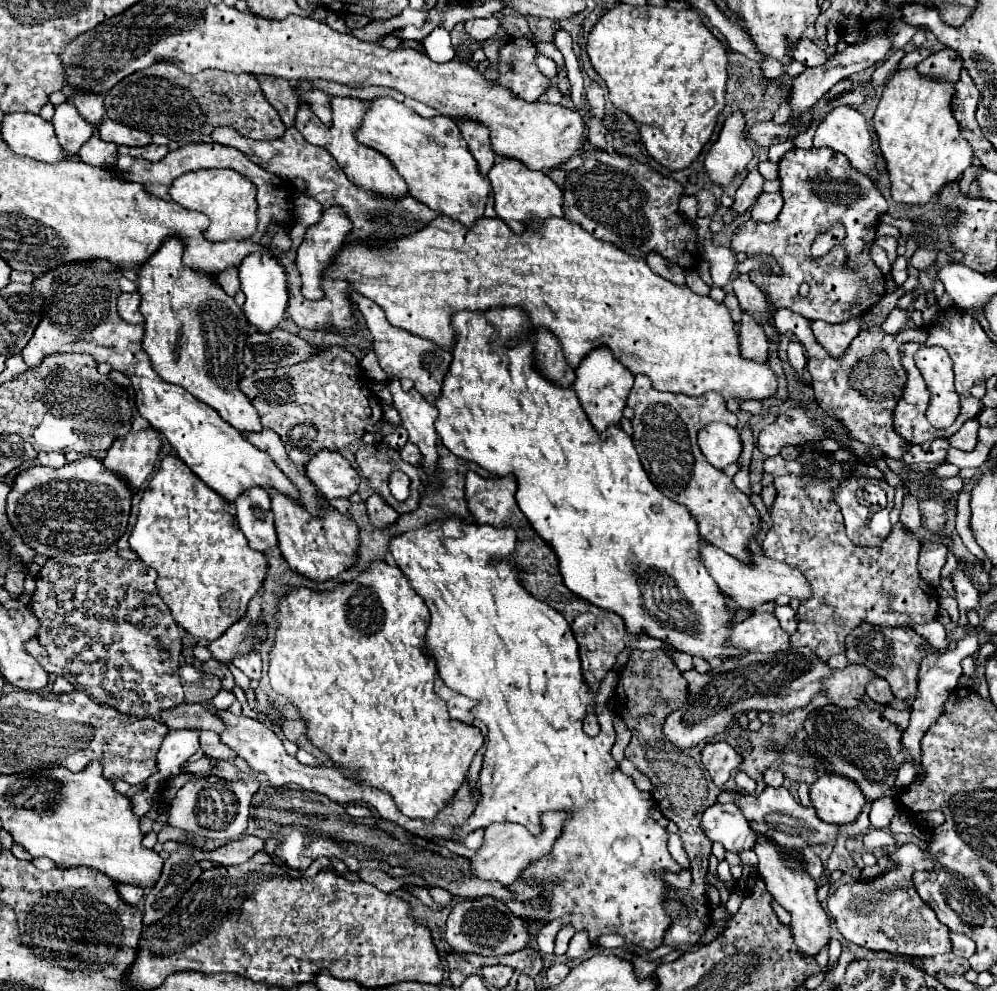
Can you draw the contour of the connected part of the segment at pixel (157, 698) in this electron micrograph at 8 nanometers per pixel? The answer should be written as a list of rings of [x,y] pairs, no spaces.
[[[104,550],[104,552],[92,552],[92,554],[80,554],[80,556],[56,556],[56,558],[48,558],[46,564],[42,566],[42,570],[36,576],[36,592],[32,596],[32,612],[40,618],[42,628],[38,630],[38,642],[48,650],[50,654],[50,662],[54,662],[56,666],[66,668],[76,682],[84,688],[84,692],[88,696],[92,696],[94,700],[98,700],[100,704],[108,704],[114,706],[118,712],[122,714],[132,714],[136,718],[158,718],[162,712],[172,710],[176,706],[180,706],[184,702],[184,690],[180,684],[180,676],[178,676],[178,668],[180,668],[180,652],[182,652],[182,638],[180,638],[180,626],[174,622],[168,606],[162,602],[162,598],[158,596],[156,590],[156,572],[146,566],[142,560],[126,560],[122,556],[118,556],[118,552],[114,550]]]

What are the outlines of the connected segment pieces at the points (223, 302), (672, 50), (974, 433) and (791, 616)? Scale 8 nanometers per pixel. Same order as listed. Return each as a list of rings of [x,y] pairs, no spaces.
[[[168,236],[156,254],[138,268],[138,292],[142,296],[140,312],[144,314],[144,350],[150,356],[156,374],[188,390],[194,398],[214,408],[228,424],[240,432],[262,430],[256,408],[240,392],[238,364],[252,326],[220,286],[214,274],[202,274],[182,262],[184,240]]]
[[[618,2],[592,26],[586,52],[594,70],[606,82],[614,106],[626,112],[636,124],[642,124],[640,134],[648,154],[668,170],[688,168],[710,140],[716,120],[726,106],[726,50],[702,24],[698,12],[672,10],[670,6],[630,6]]]
[[[976,418],[968,420],[954,436],[948,438],[948,444],[958,448],[958,450],[966,450],[966,452],[974,450],[976,442],[978,442],[978,428],[980,428],[980,424]]]
[[[776,606],[774,616],[780,620],[780,626],[782,626],[786,632],[794,634],[798,622],[796,622],[796,612],[792,610],[792,606]]]

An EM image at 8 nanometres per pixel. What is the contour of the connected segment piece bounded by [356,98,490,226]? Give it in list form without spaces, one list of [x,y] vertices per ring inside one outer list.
[[[374,98],[356,136],[358,142],[390,158],[400,176],[406,180],[408,194],[412,198],[462,222],[464,226],[474,226],[474,222],[484,216],[490,182],[478,170],[478,162],[470,154],[470,148],[452,118],[422,118],[402,102],[392,98]]]

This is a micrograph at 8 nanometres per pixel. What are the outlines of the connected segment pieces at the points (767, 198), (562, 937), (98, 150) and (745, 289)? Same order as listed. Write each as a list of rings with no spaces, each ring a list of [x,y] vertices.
[[[762,194],[750,210],[750,218],[760,222],[774,222],[782,210],[782,196],[780,194]]]
[[[564,926],[560,932],[558,932],[558,936],[556,936],[556,948],[554,948],[554,954],[556,956],[562,956],[562,954],[566,954],[566,950],[568,950],[568,942],[570,942],[570,938],[574,936],[574,926]]]
[[[94,134],[78,152],[80,160],[92,166],[100,166],[100,168],[108,168],[114,166],[116,158],[118,158],[118,146],[104,142],[102,138],[98,138],[98,134]]]
[[[738,274],[734,280],[732,280],[732,288],[734,288],[734,294],[740,302],[740,308],[746,310],[746,312],[752,312],[758,320],[762,316],[762,322],[766,322],[766,336],[770,338],[774,334],[770,322],[768,322],[768,306],[766,306],[766,296],[754,286],[754,282],[748,280],[748,274]]]

